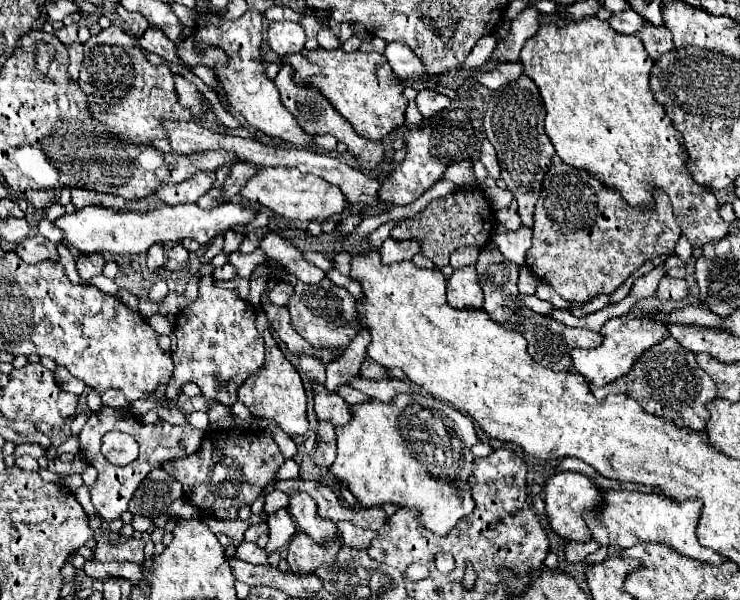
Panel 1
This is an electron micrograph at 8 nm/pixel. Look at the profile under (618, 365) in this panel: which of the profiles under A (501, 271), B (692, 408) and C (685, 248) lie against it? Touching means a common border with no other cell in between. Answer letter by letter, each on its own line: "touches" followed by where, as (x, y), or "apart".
A: touches (583, 348)
B: touches (633, 366)
C: apart

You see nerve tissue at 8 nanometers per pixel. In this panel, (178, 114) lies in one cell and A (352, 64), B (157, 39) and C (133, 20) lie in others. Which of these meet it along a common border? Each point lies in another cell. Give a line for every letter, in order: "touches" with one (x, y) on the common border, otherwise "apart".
A: apart
B: touches (140, 45)
C: touches (129, 32)

